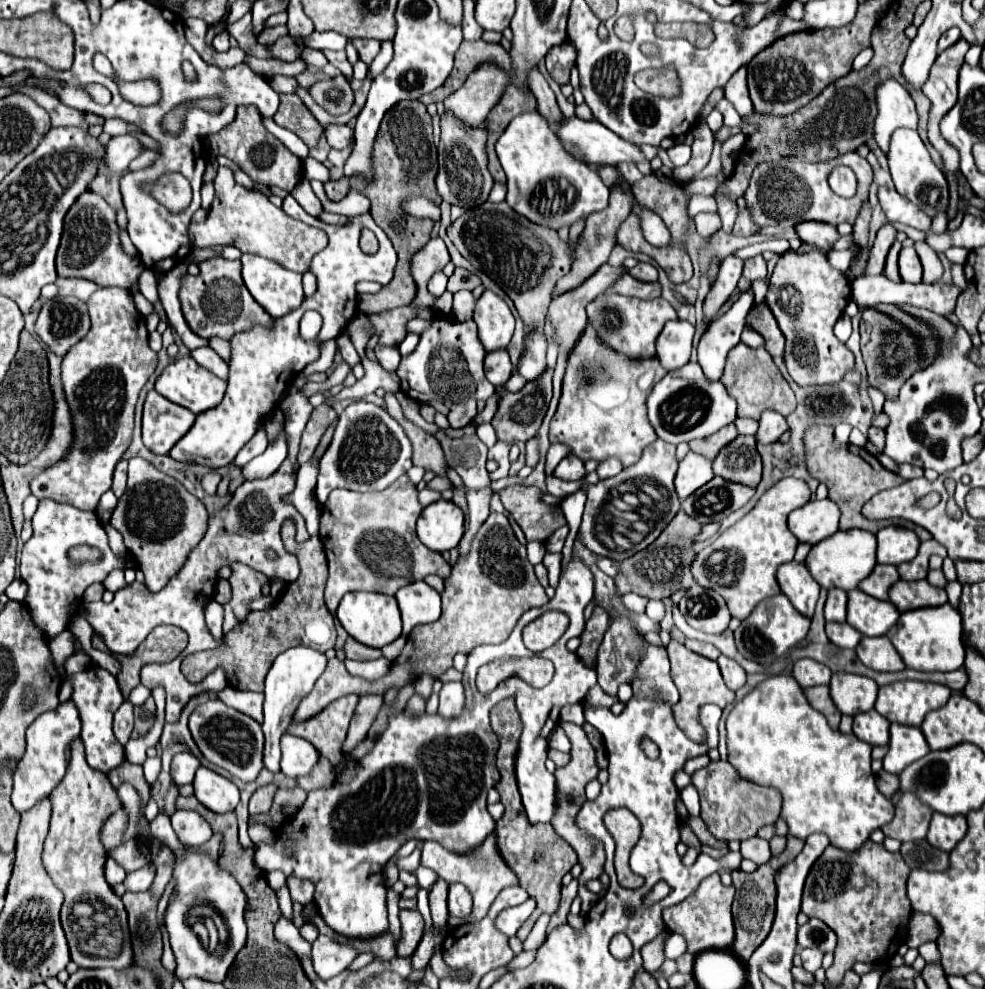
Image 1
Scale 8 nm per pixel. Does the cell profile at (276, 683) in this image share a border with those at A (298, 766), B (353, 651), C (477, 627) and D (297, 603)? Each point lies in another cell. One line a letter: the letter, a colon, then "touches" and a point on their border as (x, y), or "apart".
A: touches (280, 751)
B: apart
C: touches (310, 691)
D: touches (284, 651)

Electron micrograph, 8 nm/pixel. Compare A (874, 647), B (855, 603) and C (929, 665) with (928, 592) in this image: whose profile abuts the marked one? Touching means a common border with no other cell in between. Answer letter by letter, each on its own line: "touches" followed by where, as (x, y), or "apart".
A: apart
B: touches (895, 606)
C: touches (924, 607)

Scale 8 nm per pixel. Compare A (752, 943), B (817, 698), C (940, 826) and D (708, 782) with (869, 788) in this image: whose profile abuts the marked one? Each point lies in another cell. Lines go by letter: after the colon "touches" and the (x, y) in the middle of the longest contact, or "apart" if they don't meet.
A: touches (795, 836)
B: touches (818, 711)
C: apart
D: touches (759, 783)

